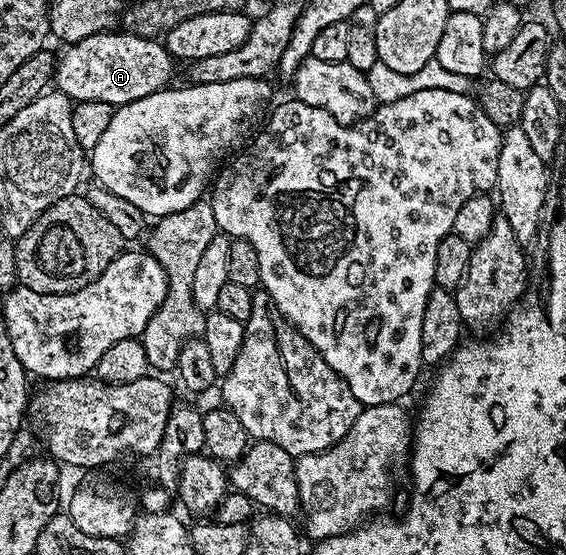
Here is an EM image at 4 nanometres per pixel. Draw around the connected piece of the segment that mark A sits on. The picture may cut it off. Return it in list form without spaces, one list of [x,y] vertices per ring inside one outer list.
[[[112,29],[90,35],[85,37],[85,41],[70,44],[64,51],[67,52],[63,56],[60,54],[55,64],[53,83],[61,94],[75,103],[105,101],[113,108],[123,107],[141,97],[149,97],[154,91],[164,90],[172,82],[171,74],[177,67],[176,60],[171,58],[166,46],[158,38],[146,39],[144,35],[132,35],[123,29]]]

